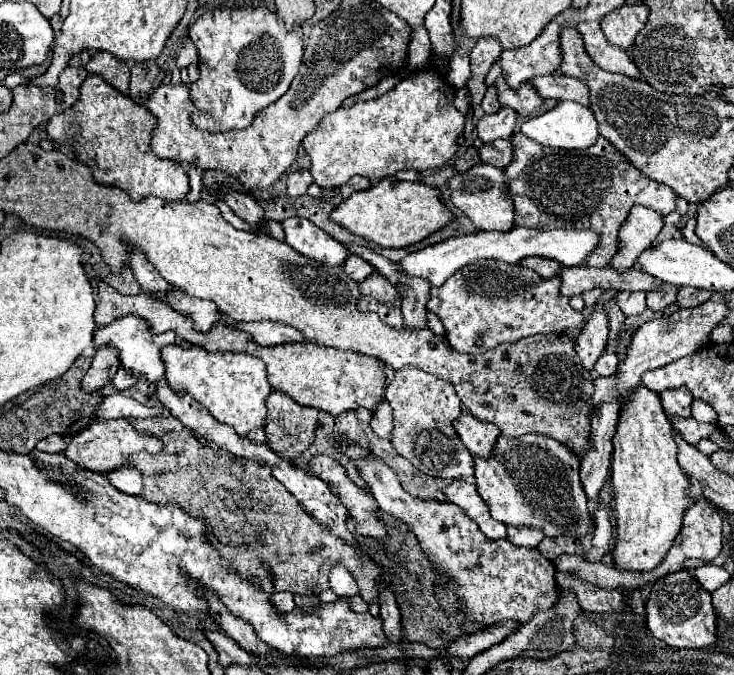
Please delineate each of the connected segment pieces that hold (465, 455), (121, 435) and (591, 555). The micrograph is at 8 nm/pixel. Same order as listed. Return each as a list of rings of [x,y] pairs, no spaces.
[[[402,367],[394,373],[384,397],[394,411],[396,425],[392,431],[392,445],[402,457],[412,461],[422,473],[436,479],[466,479],[474,475],[474,457],[462,445],[452,425],[462,415],[462,401],[448,381],[420,369]]]
[[[96,419],[92,425],[88,425],[86,429],[82,429],[80,433],[76,433],[70,441],[70,445],[66,447],[64,455],[68,459],[72,459],[74,463],[78,463],[84,469],[92,469],[92,471],[100,471],[100,473],[110,473],[122,465],[128,465],[128,461],[124,457],[130,457],[134,453],[146,451],[150,455],[156,455],[164,449],[162,441],[150,433],[142,433],[138,429],[134,429],[132,421],[128,419],[114,419],[114,421],[106,421],[106,419]]]
[[[594,501],[596,513],[594,513],[594,535],[592,535],[592,547],[584,553],[586,561],[602,559],[610,549],[612,539],[612,523],[610,523],[610,511],[602,501]]]

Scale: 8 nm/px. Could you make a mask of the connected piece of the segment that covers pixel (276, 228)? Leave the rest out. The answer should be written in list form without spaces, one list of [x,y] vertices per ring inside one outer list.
[[[267,220],[262,225],[262,229],[260,229],[260,231],[262,231],[262,233],[266,233],[266,235],[272,235],[272,237],[276,237],[278,241],[284,241],[285,234],[282,223],[280,222]]]

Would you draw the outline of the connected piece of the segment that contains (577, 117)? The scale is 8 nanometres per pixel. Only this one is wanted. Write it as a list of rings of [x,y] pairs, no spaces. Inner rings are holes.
[[[558,101],[558,105],[538,117],[532,117],[528,119],[524,125],[522,125],[522,133],[528,135],[530,139],[538,141],[540,145],[546,145],[546,147],[554,147],[554,149],[588,149],[594,145],[594,141],[598,139],[598,125],[596,125],[596,117],[594,113],[584,107],[584,105],[578,105],[576,101]]]

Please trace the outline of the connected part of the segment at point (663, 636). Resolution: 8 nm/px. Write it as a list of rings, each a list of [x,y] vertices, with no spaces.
[[[682,569],[660,577],[646,601],[646,625],[650,633],[674,649],[706,649],[714,645],[714,609],[710,593],[696,581],[696,577]]]

